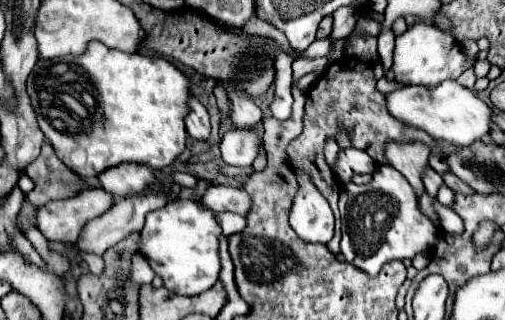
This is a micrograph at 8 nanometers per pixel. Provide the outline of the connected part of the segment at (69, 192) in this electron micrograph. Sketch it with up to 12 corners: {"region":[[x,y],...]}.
{"region":[[49,142],[25,168],[35,182],[33,208],[77,196],[83,178],[57,158]]}

